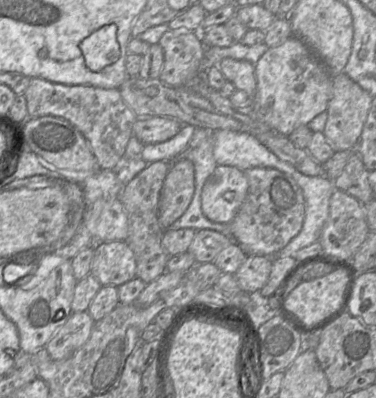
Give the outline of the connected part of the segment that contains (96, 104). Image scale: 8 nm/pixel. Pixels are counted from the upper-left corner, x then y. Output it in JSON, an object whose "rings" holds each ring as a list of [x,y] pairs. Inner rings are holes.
{"rings":[[[31,78],[25,93],[28,118],[56,116],[69,121],[88,141],[100,169],[116,169],[122,163],[137,116],[124,102],[118,89],[89,85],[66,85]]]}

